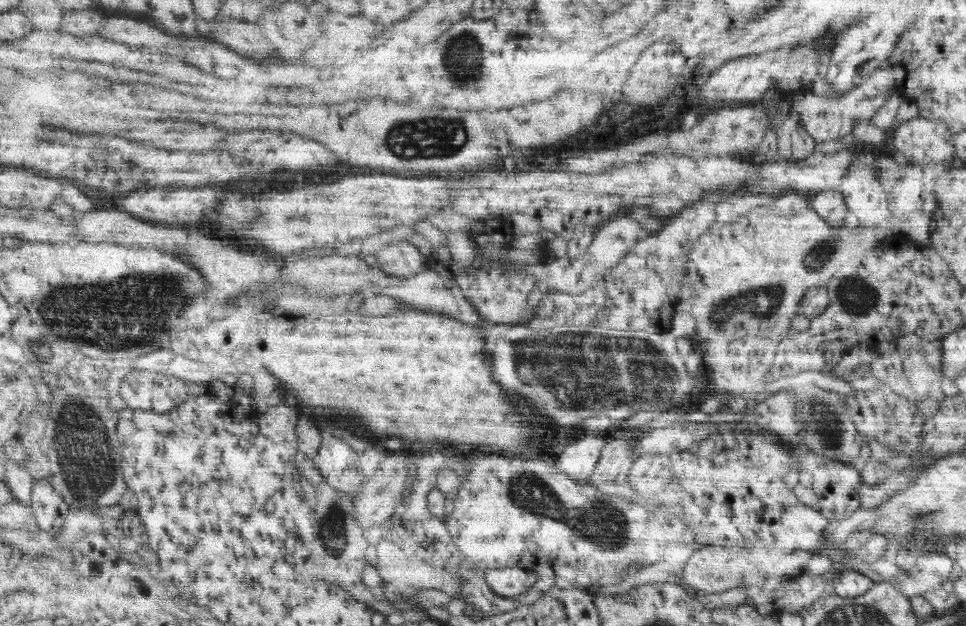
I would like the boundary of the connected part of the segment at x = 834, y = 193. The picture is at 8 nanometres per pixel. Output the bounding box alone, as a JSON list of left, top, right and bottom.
[810,188,851,228]

